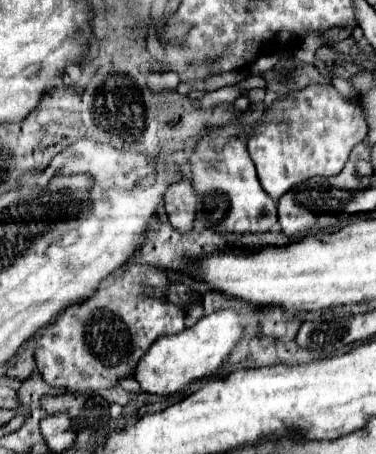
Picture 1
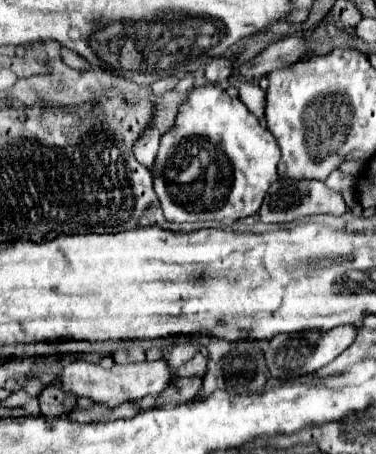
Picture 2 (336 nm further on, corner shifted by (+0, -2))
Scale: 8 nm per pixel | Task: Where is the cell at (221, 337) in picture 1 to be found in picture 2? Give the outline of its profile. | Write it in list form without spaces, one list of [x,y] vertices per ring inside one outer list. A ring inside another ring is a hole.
[[[75,360],[67,364],[59,374],[59,386],[63,392],[73,392],[75,396],[91,398],[95,404],[103,404],[107,408],[117,408],[123,402],[141,400],[145,396],[159,396],[169,386],[169,380],[171,372],[163,360],[141,362],[141,364],[115,364],[109,370],[101,368],[99,364]]]

